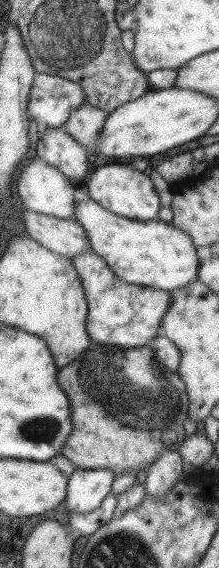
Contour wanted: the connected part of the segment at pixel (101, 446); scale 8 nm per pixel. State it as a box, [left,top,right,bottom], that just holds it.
[57,342,190,475]

